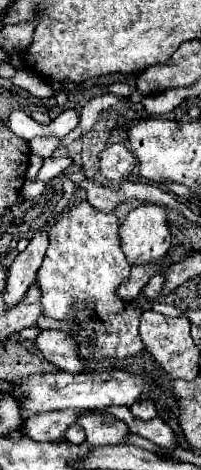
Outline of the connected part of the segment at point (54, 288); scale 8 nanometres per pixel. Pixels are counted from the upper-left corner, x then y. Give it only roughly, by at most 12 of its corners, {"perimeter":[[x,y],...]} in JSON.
{"perimeter":[[89,201],[49,231],[43,315],[85,361],[145,351],[119,219]]}

